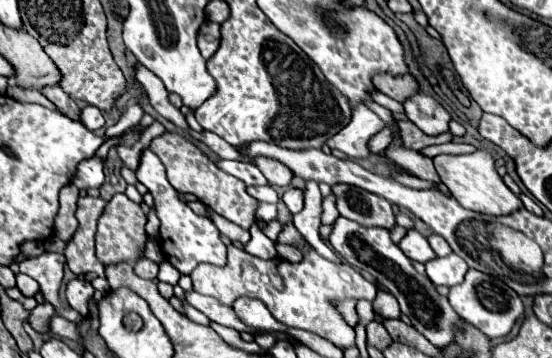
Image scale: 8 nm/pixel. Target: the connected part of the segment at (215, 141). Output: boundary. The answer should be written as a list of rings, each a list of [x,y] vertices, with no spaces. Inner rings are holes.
[[[202,130],[202,132],[189,132],[193,138],[204,142],[214,154],[218,154],[220,158],[228,158],[228,160],[240,160],[240,156],[236,156],[236,148],[230,146],[226,140],[222,140],[220,136],[208,132],[208,130]]]

